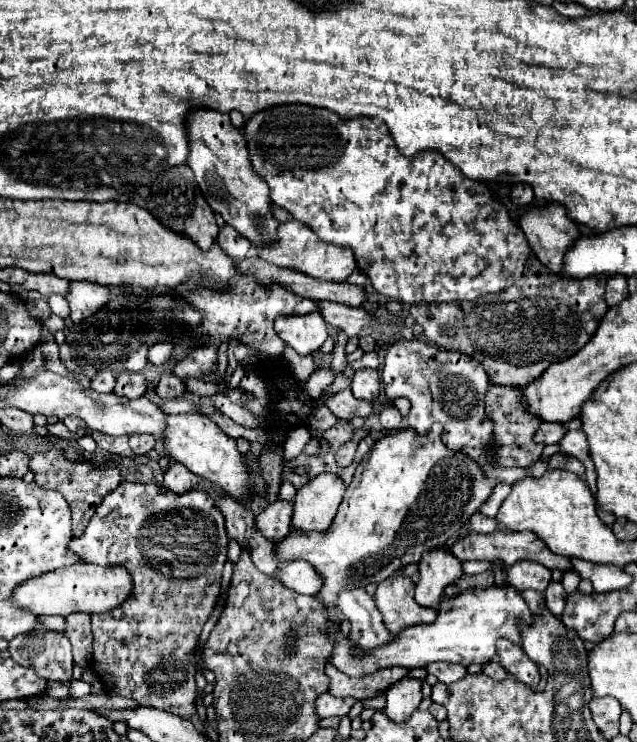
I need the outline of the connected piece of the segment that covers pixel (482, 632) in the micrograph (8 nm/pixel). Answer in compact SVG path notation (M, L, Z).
M488 587L488 589L468 589L462 591L454 599L442 599L438 617L432 625L414 625L404 629L394 641L382 649L376 651L362 651L358 645L344 637L340 633L340 623L330 621L330 635L336 641L334 653L330 657L330 663L350 677L362 677L368 673L374 673L384 667L404 667L414 669L422 667L432 661L446 661L446 663L460 663L468 667L470 663L484 665L496 655L496 641L500 637L520 643L520 629L518 619L526 619L526 623L532 623L532 613L522 599L522 595L514 587Z

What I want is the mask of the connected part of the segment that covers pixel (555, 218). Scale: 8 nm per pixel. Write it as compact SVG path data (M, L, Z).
M558 203L534 207L522 215L520 227L540 263L550 273L560 273L566 249L580 237L578 225L568 217L566 207Z

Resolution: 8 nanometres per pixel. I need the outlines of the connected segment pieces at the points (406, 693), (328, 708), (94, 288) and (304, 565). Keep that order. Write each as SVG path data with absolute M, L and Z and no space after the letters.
M402 679L402 681L394 683L386 691L384 713L396 723L406 721L406 717L410 717L410 713L418 711L418 705L422 701L420 687L422 687L422 683L418 679Z
M324 693L322 697L318 697L316 701L316 709L318 709L318 715L320 717L342 717L342 715L348 715L352 705L356 703L356 699L338 699L330 693Z
M74 281L70 283L70 293L66 297L70 303L70 319L74 323L82 323L108 303L110 291L102 289L102 285Z
M290 561L278 573L278 579L288 587L294 589L296 593L302 595L318 595L322 589L322 577L314 573L314 567L308 561Z

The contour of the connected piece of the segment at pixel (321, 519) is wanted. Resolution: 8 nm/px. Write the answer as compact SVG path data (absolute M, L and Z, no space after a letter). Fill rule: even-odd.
M322 473L306 483L296 493L292 529L298 531L326 531L344 497L344 483L334 473Z

